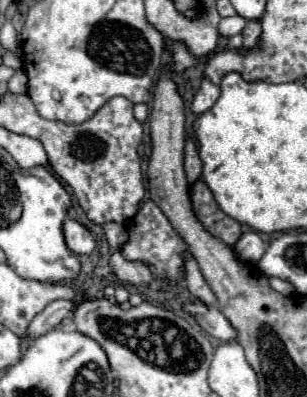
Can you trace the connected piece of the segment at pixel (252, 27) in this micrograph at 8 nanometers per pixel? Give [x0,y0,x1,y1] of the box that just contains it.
[243,21,261,49]

